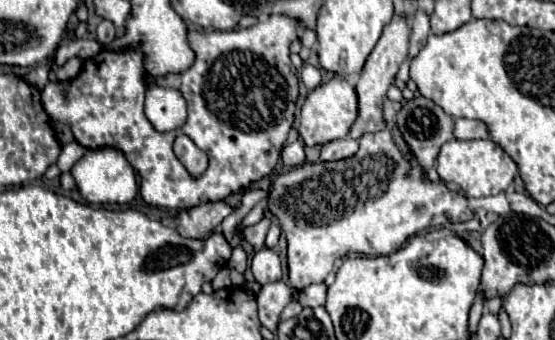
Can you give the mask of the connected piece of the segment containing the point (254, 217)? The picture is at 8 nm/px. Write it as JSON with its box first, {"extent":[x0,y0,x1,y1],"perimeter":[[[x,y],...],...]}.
{"extent":[235,205,265,238],"perimeter":[[[256,205],[249,214],[243,219],[243,221],[236,228],[235,234],[238,238],[242,238],[242,231],[244,227],[257,224],[264,217],[265,212],[264,206]]]}

